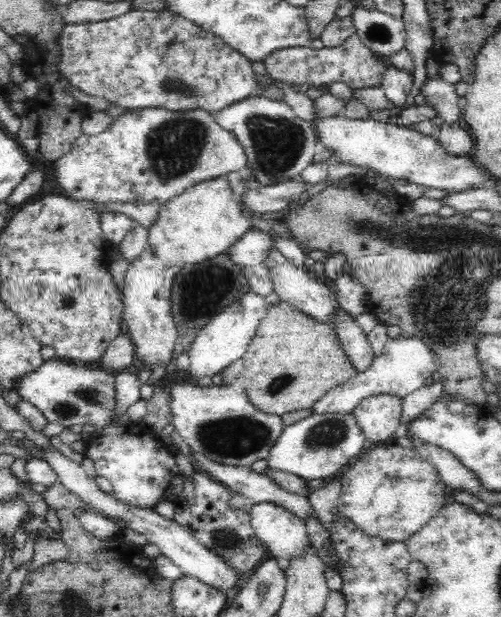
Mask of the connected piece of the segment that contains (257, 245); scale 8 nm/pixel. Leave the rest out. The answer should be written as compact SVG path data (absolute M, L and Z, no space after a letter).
M251 227L243 238L228 250L228 254L237 265L248 269L262 264L274 248L275 241L272 235L260 228Z

